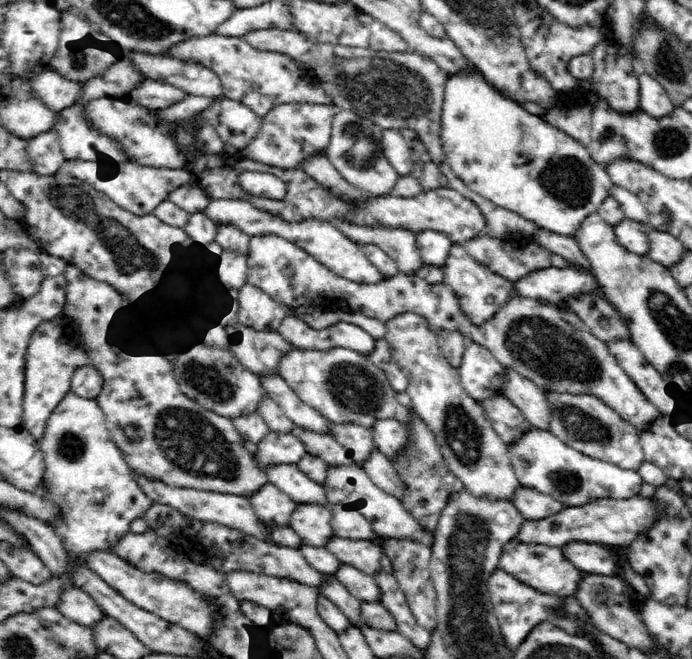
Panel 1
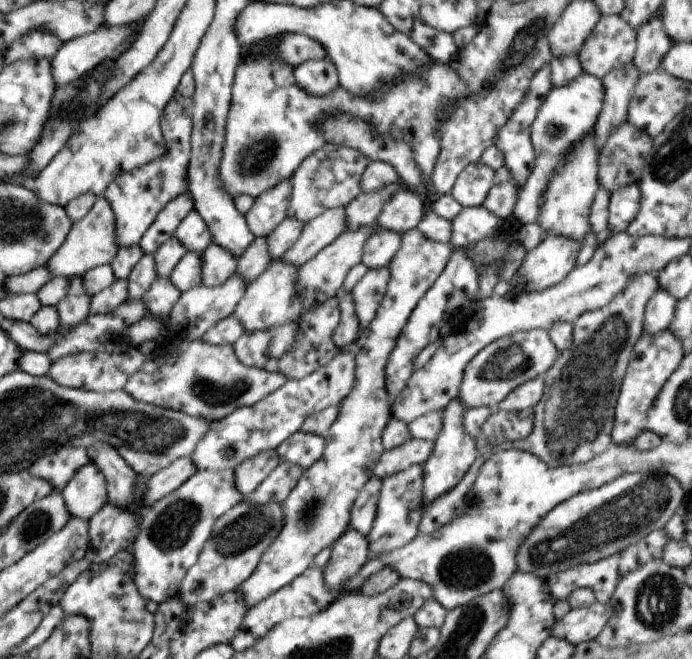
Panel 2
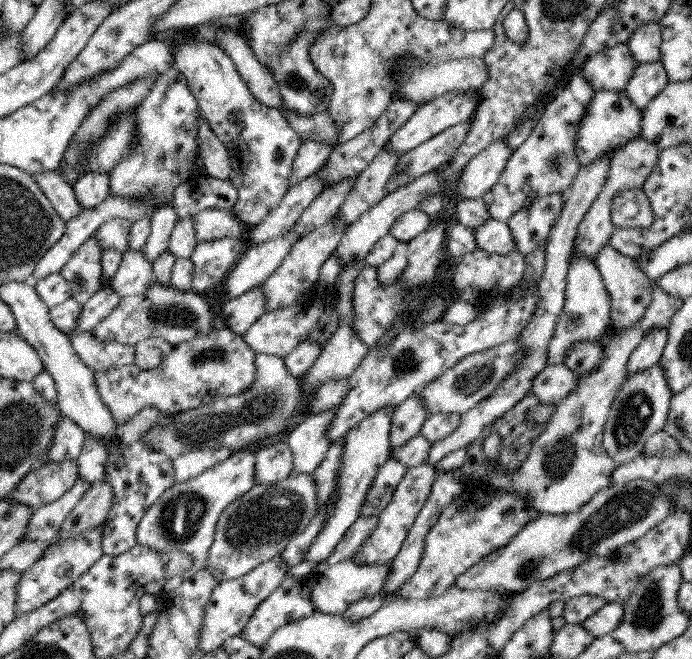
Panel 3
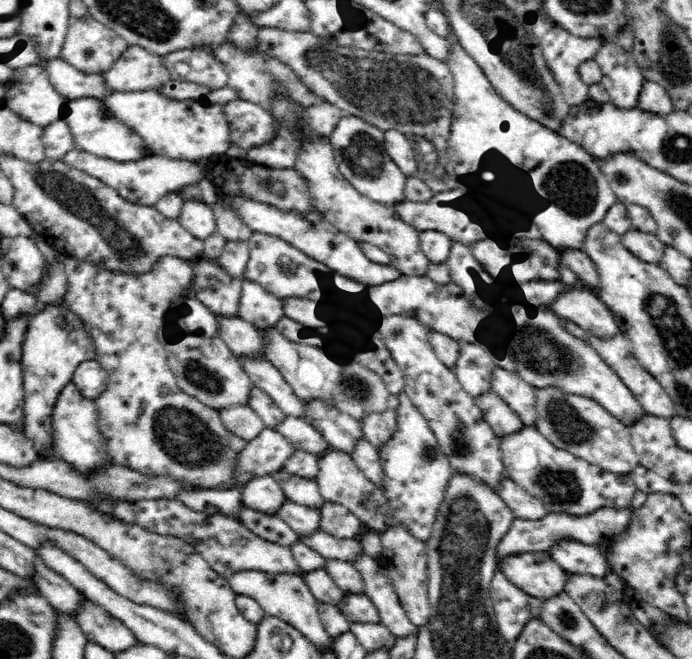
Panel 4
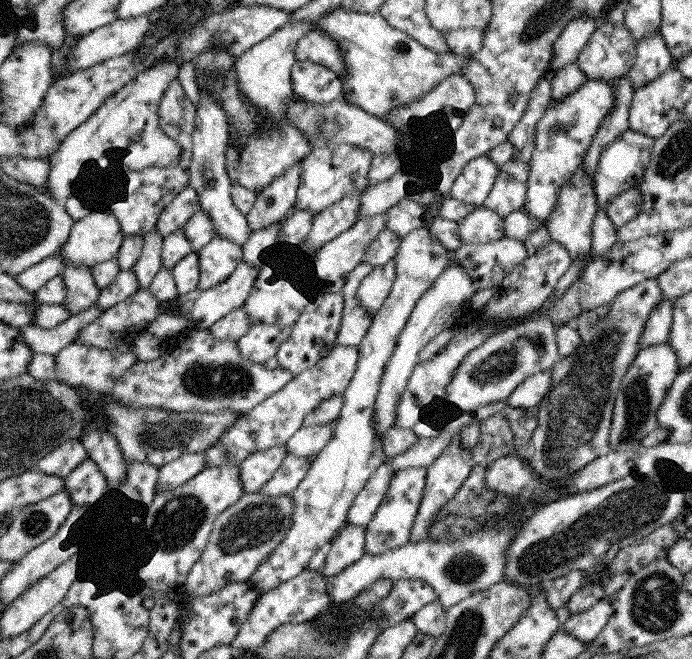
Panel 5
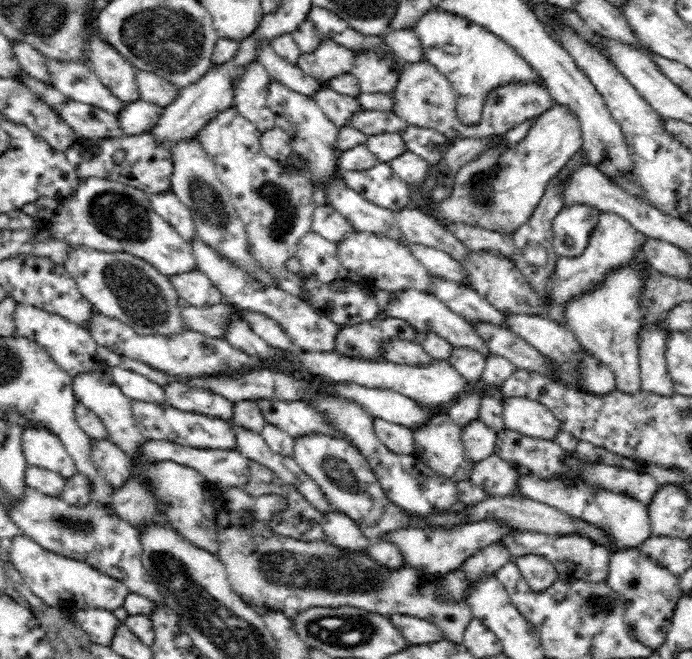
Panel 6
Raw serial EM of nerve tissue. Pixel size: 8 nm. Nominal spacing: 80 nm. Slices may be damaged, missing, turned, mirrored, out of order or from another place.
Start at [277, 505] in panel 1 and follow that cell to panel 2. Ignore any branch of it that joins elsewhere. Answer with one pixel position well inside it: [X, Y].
[194, 233]

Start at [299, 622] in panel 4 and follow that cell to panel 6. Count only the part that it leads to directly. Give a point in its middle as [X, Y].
[375, 72]

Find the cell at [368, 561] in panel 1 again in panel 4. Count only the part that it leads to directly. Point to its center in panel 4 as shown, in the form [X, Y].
[348, 548]

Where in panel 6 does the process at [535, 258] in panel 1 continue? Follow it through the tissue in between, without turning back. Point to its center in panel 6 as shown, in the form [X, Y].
[154, 422]

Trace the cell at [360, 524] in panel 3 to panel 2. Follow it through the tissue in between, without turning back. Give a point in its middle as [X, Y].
[352, 552]

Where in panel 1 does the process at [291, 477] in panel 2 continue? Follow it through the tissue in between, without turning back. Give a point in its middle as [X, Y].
[523, 392]

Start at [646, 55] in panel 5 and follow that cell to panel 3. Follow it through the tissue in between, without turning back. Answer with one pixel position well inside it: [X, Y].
[649, 80]

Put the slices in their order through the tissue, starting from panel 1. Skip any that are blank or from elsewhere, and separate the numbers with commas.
1, 4, 2, 5, 6, 3

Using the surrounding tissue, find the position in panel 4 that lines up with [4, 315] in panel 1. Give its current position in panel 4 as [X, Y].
[4, 308]

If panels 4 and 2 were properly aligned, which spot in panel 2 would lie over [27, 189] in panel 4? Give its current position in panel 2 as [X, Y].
[514, 24]

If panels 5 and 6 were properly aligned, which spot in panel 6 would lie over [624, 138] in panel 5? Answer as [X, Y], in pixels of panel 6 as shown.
[603, 548]

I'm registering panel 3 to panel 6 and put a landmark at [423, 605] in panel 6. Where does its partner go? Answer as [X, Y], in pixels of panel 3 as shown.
[632, 326]

